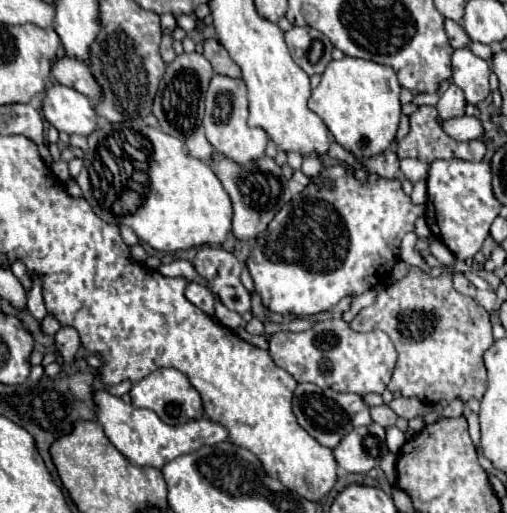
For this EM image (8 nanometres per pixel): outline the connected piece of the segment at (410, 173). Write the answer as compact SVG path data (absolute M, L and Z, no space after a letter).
M401 159L401 171L405 173L407 179L425 179L429 165L417 161L417 159Z

